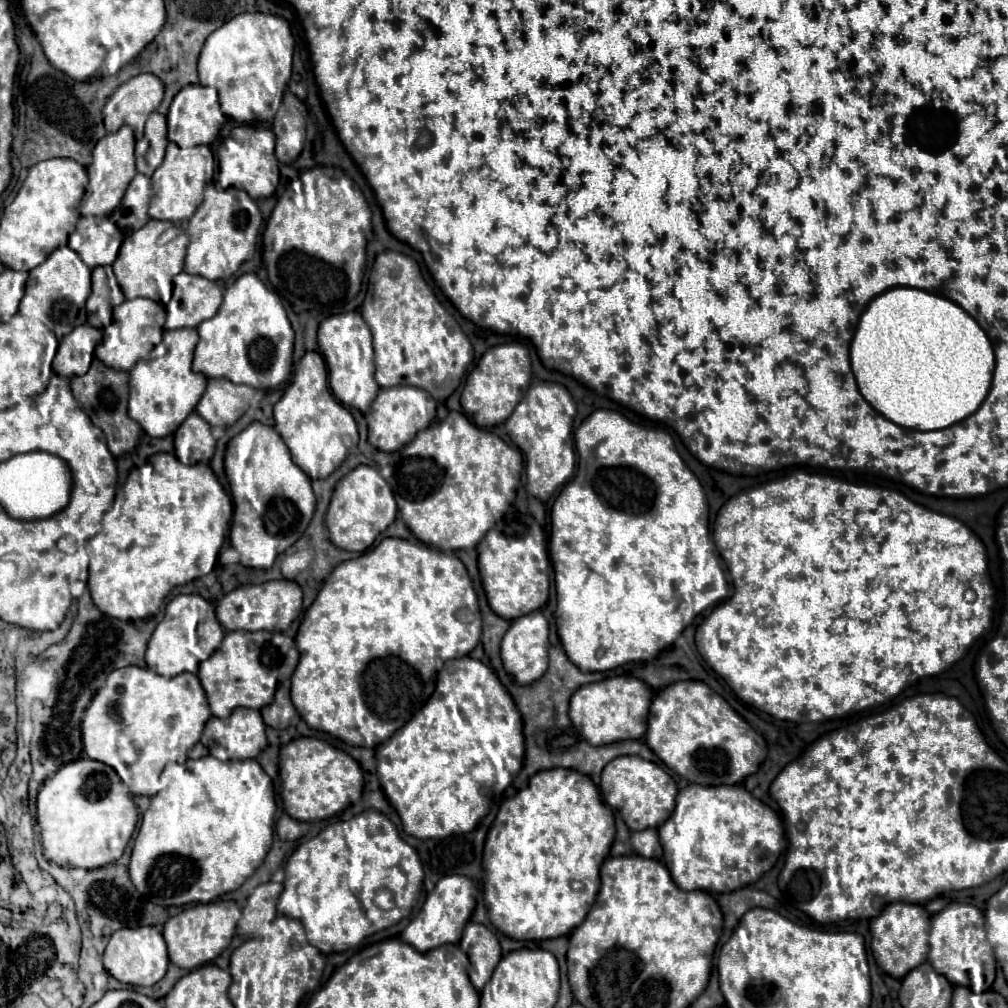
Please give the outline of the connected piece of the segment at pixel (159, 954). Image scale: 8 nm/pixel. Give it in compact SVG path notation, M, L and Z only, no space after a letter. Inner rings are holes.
M140 926L140 928L124 928L112 934L106 952L104 952L104 968L120 982L132 986L154 986L158 980L164 978L168 968L168 954L166 942L162 934L154 926Z

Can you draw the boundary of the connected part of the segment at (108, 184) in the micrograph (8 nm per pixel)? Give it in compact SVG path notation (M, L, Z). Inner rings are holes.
M122 126L114 134L106 134L92 152L92 164L88 166L90 184L86 188L84 200L80 204L82 216L108 216L112 210L120 204L130 180L136 176L136 164L134 164L134 132L130 126Z

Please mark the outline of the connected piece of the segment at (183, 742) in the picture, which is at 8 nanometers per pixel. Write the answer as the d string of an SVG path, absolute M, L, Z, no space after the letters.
M126 666L114 670L104 688L100 688L82 718L82 742L88 758L112 766L132 794L154 796L160 790L160 772L168 762L180 762L188 758L190 748L200 740L204 726L210 718L206 694L198 676L184 672L176 678L164 678L148 668Z

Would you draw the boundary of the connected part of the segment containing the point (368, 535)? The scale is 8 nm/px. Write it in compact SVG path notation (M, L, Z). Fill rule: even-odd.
M356 466L334 488L330 508L326 514L326 526L334 546L350 552L364 552L374 544L378 534L394 522L394 518L396 500L386 480L372 466Z

